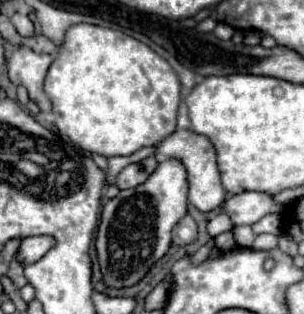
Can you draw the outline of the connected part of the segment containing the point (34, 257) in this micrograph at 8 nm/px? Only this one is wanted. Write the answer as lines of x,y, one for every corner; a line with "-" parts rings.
30,236
30,238
24,238
22,244
20,244
20,250
18,250
18,260
28,266
32,262
38,262
52,246
56,244
56,240
52,236

